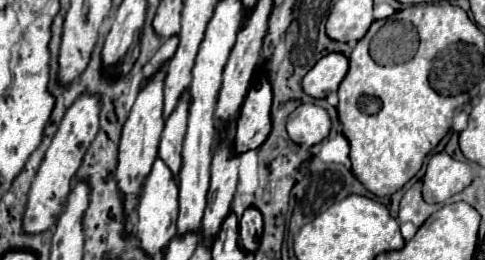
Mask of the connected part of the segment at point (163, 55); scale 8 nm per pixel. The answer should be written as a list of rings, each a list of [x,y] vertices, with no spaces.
[[[173,36],[173,38],[169,38],[161,48],[159,48],[159,52],[153,56],[153,60],[143,68],[143,72],[145,72],[145,80],[143,80],[143,84],[141,86],[145,86],[145,82],[167,62],[167,60],[171,60],[171,56],[175,54],[175,50],[177,50],[177,44],[179,44],[179,38],[177,36]]]

